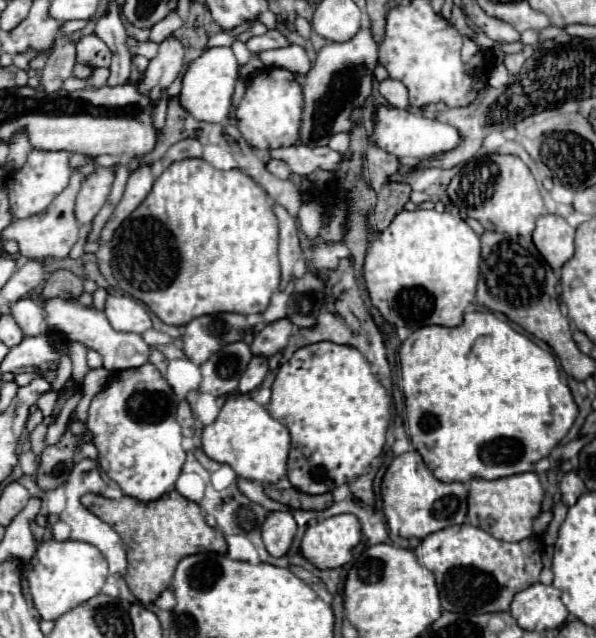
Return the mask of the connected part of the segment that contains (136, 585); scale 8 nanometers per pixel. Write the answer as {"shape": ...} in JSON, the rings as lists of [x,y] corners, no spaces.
{"shape":[[[170,491],[160,499],[148,503],[128,495],[124,495],[122,499],[106,499],[96,493],[86,493],[82,497],[82,503],[122,537],[128,553],[126,583],[132,595],[140,599],[142,605],[154,603],[158,595],[170,587],[174,569],[178,561],[186,555],[194,555],[198,551],[226,553],[226,541],[222,531],[208,527],[202,517],[200,505],[178,495],[178,491]]]}

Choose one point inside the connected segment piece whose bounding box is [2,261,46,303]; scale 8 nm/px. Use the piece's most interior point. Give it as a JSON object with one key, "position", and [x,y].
{"position":[31,276]}

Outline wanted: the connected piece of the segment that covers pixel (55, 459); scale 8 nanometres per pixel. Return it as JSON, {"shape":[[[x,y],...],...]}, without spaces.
{"shape":[[[66,429],[56,445],[46,445],[40,455],[40,467],[36,471],[36,483],[42,491],[50,491],[66,483],[72,467],[76,465],[78,449],[80,441],[70,433],[70,429]]]}

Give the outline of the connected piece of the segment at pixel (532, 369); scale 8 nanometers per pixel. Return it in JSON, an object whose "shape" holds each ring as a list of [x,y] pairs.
{"shape":[[[474,311],[474,313],[466,313],[464,315],[464,321],[462,321],[462,325],[458,325],[458,327],[442,327],[442,325],[426,325],[426,327],[420,327],[420,329],[416,329],[404,343],[402,343],[402,347],[400,347],[400,369],[402,369],[402,391],[404,391],[404,399],[406,399],[406,419],[408,419],[408,435],[410,435],[410,439],[412,439],[412,445],[414,445],[414,449],[422,455],[422,459],[424,459],[424,463],[428,465],[428,469],[434,473],[434,477],[436,479],[440,479],[440,481],[460,481],[460,483],[470,483],[472,479],[476,479],[476,477],[480,477],[480,479],[500,479],[500,477],[508,477],[511,475],[518,475],[518,473],[526,473],[526,471],[534,471],[534,465],[542,459],[542,457],[548,457],[550,455],[550,451],[564,439],[564,435],[570,431],[570,427],[572,427],[572,423],[576,421],[576,415],[578,415],[578,407],[576,407],[576,403],[574,403],[574,399],[572,399],[572,393],[570,393],[570,389],[568,389],[568,385],[560,379],[560,371],[557,365],[557,361],[552,352],[549,349],[542,348],[538,346],[538,343],[531,338],[525,335],[522,332],[516,331],[516,329],[512,329],[512,325],[505,320],[504,318],[498,319],[492,311]]]}

